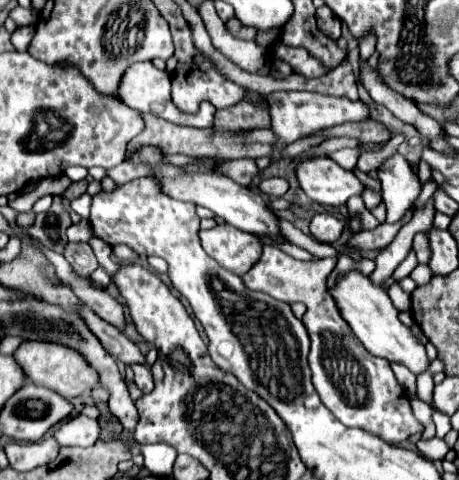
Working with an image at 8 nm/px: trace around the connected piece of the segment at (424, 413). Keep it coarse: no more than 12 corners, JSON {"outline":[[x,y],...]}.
{"outline":[[418,397],[409,401],[414,416],[424,426],[426,439],[436,432],[432,408]]}

